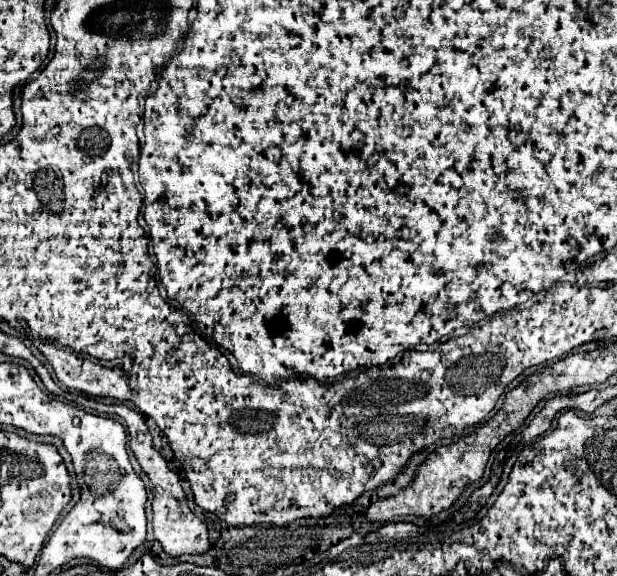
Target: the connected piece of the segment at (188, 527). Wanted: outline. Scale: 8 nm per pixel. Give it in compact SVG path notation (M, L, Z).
M102 403L102 413L106 415L118 415L130 431L130 449L136 455L142 471L148 475L150 483L154 485L154 503L152 503L152 527L154 527L154 537L156 541L164 547L166 553L170 555L184 555L184 553L206 553L210 549L208 543L208 531L206 525L188 509L186 505L186 495L180 485L180 477L168 469L164 457L152 447L152 437L148 433L148 427L142 419L142 415L126 405L104 405Z

